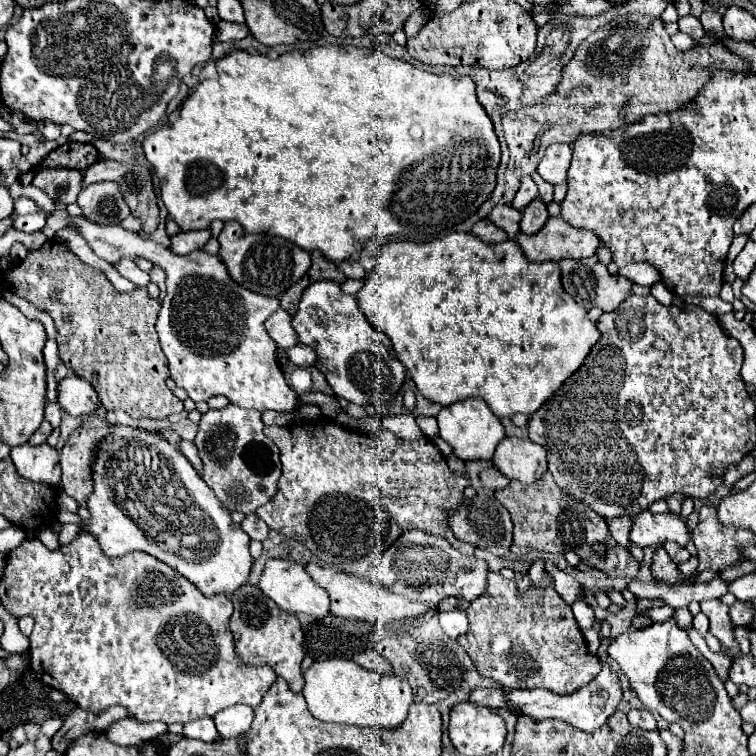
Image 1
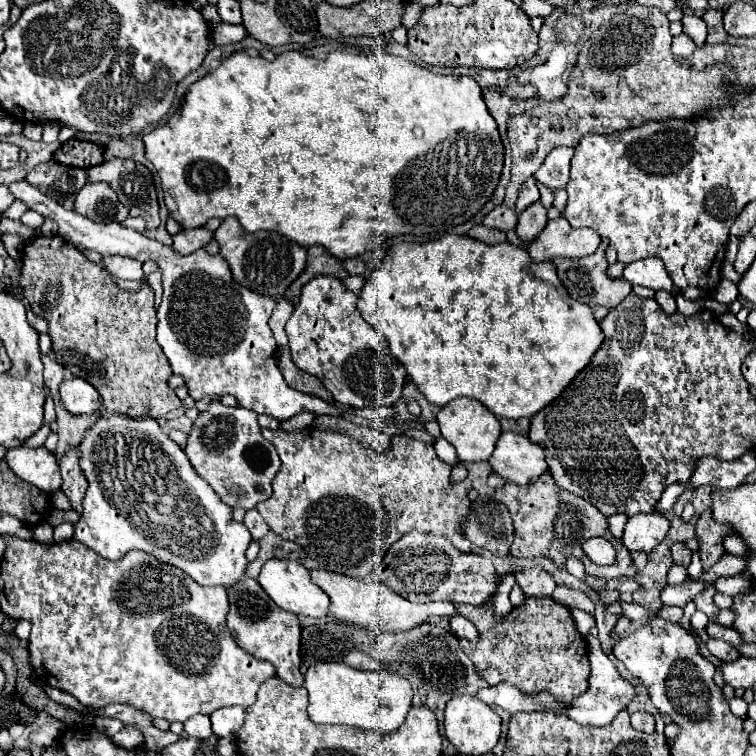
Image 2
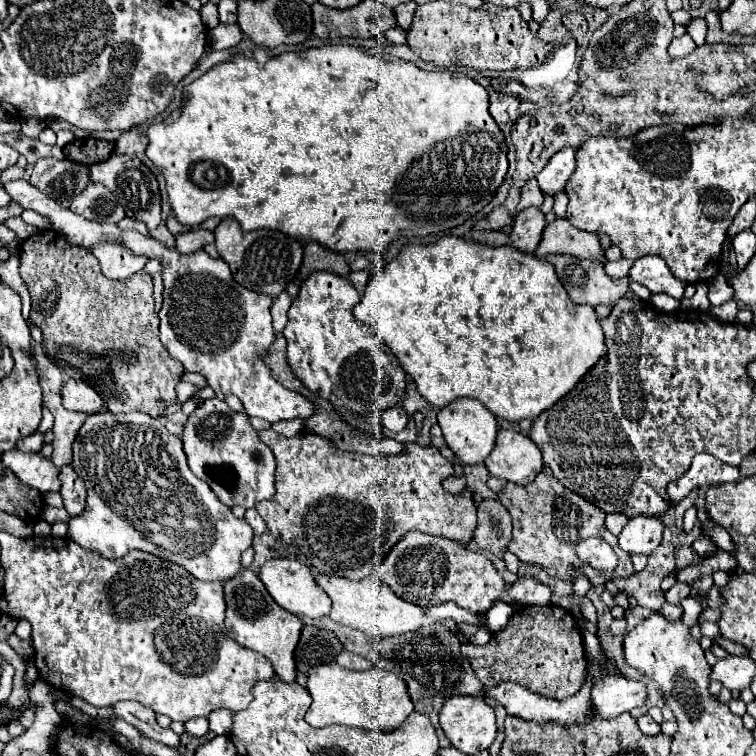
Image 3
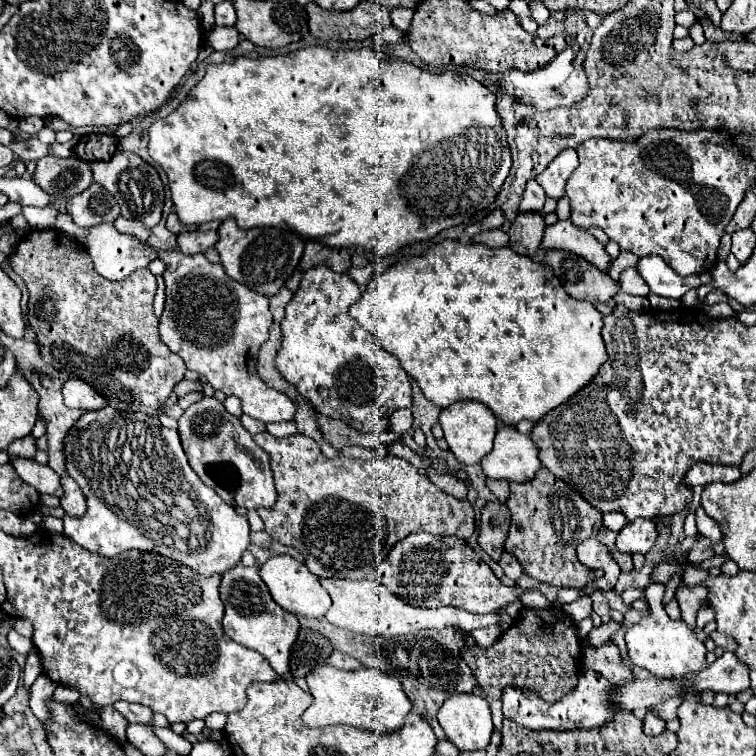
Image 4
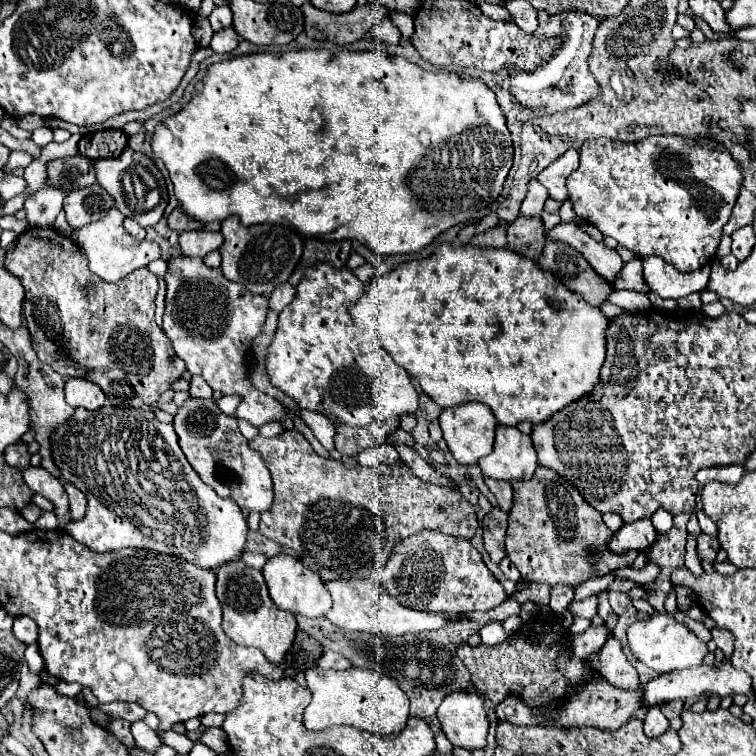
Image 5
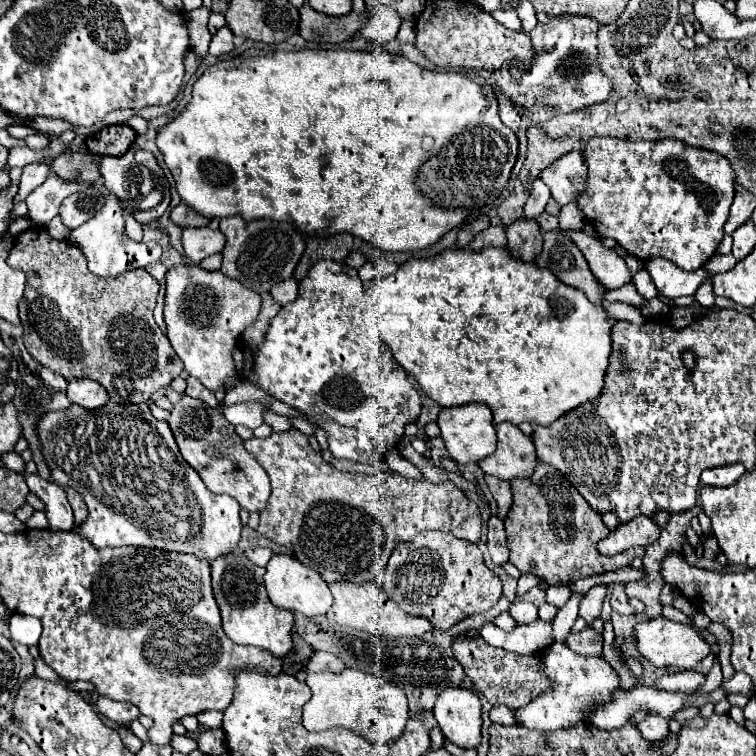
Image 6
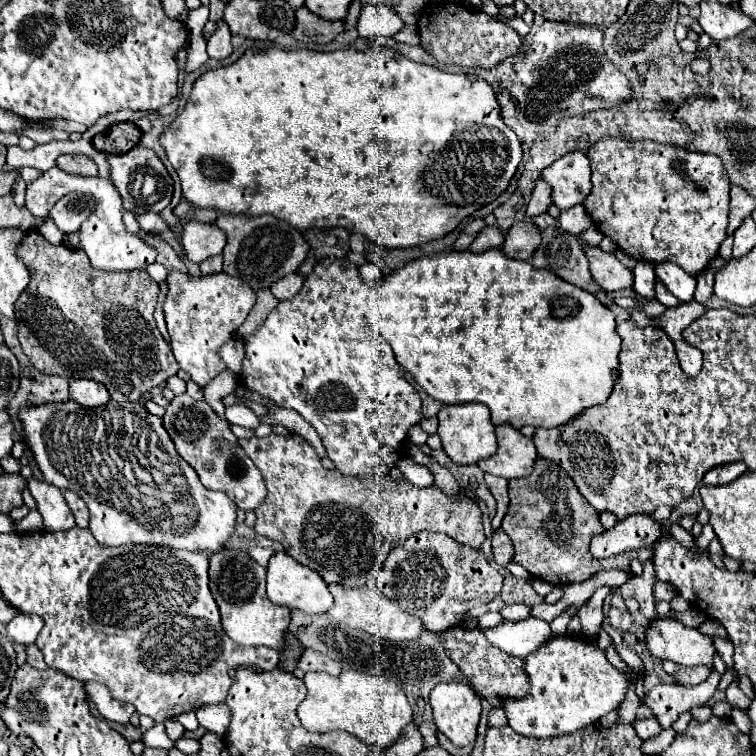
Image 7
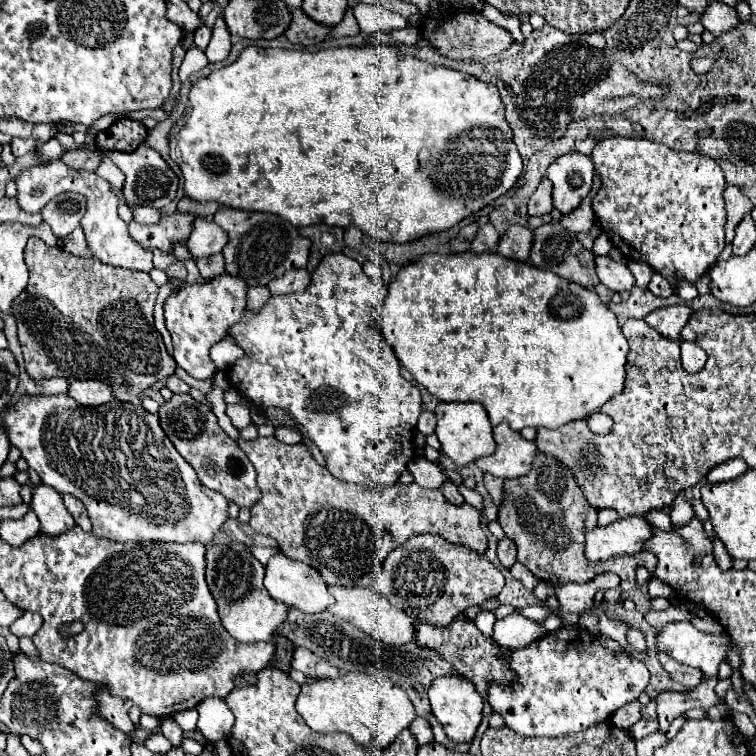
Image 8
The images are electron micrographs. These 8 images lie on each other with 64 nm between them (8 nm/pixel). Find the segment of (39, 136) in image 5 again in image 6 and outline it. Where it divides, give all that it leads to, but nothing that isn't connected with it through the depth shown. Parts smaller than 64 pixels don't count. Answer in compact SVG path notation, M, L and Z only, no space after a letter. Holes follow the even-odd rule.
M36 132L36 134L32 134L32 136L26 138L26 144L32 150L42 150L42 148L46 148L50 144L50 138L46 136L46 132Z

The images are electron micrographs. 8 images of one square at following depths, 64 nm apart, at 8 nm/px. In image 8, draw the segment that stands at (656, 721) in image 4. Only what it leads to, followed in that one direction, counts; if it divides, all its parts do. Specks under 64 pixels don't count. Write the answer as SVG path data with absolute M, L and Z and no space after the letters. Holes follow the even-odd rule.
M638 720L638 722L630 728L630 732L632 732L632 736L634 736L636 740L646 738L648 734L654 734L656 730L658 730L658 720Z

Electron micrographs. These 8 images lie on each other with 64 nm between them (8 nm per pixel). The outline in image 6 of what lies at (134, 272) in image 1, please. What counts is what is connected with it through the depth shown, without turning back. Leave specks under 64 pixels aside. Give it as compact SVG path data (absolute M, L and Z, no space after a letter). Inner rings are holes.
M92 184L92 186L96 186L106 196L108 202L98 216L94 216L94 218L71 231L70 235L71 243L76 244L86 256L88 268L102 278L116 278L128 270L144 268L150 262L160 260L160 254L162 254L160 244L156 244L156 242L134 242L126 236L124 212L120 208L120 202L116 202L116 196L112 196L102 184Z

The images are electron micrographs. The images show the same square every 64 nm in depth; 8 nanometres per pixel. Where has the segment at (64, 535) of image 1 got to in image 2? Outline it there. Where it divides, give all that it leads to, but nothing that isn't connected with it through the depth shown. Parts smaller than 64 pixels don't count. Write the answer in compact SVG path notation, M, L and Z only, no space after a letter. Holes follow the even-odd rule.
M62 522L58 526L54 526L54 540L56 542L66 542L74 538L74 526L70 522Z

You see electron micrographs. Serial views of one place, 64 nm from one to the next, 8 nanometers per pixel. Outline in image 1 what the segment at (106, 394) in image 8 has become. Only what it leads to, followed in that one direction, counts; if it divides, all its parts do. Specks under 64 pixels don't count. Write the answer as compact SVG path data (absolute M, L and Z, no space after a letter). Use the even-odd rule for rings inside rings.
M68 376L58 382L58 404L70 416L88 416L100 406L100 400L86 380Z

